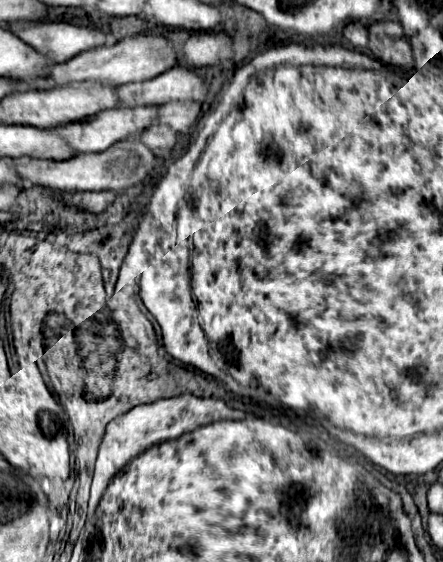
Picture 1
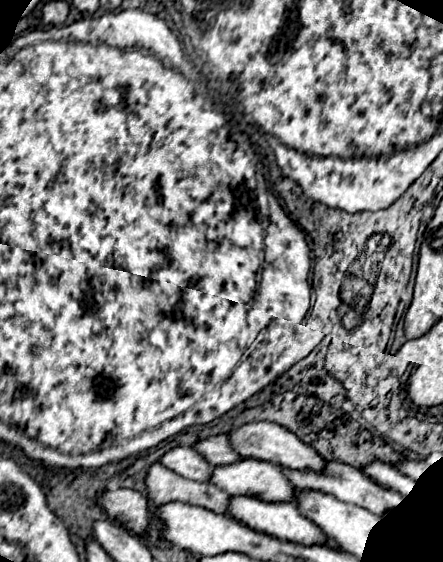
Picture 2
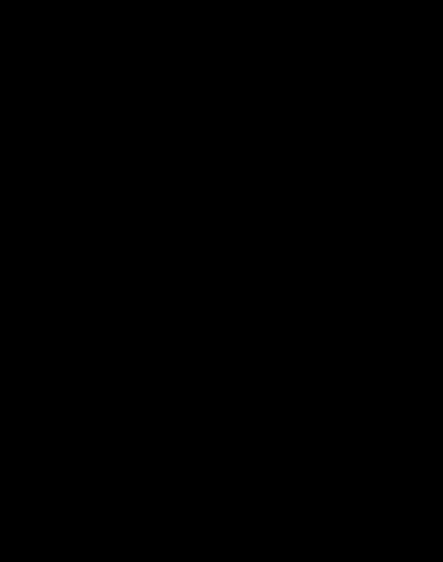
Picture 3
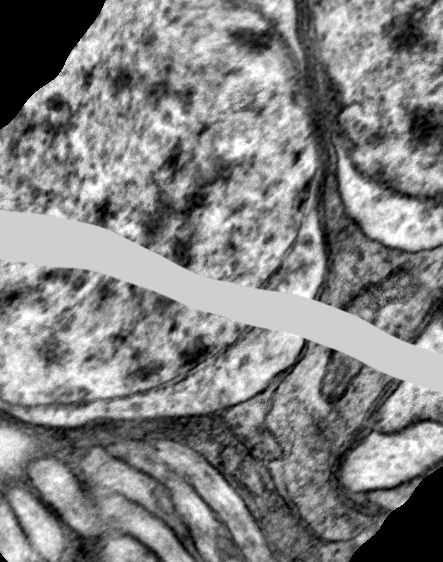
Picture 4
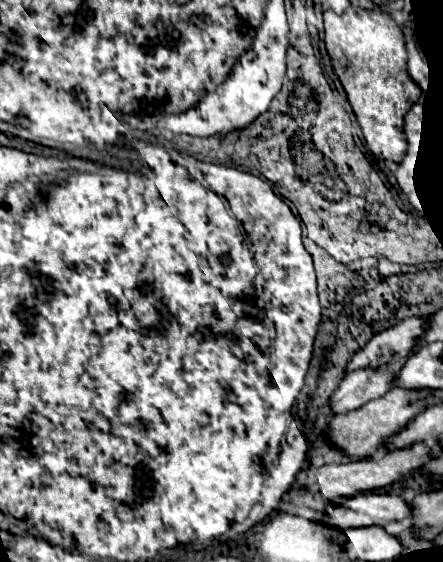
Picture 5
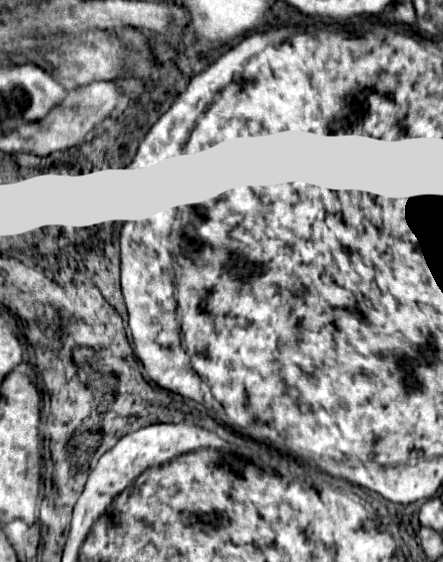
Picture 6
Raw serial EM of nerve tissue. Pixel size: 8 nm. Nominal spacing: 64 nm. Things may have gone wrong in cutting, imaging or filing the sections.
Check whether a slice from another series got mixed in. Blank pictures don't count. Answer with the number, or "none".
none

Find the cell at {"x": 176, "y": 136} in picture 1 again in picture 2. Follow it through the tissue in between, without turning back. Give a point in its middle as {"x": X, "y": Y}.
{"x": 214, "y": 448}

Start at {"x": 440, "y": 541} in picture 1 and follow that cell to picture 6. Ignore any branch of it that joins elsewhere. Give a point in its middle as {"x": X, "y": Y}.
{"x": 433, "y": 543}

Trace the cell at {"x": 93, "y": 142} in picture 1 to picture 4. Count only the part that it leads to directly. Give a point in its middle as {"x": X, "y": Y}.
{"x": 208, "y": 532}

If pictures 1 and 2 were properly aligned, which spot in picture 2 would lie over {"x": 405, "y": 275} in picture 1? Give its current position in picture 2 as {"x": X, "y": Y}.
{"x": 58, "y": 199}

